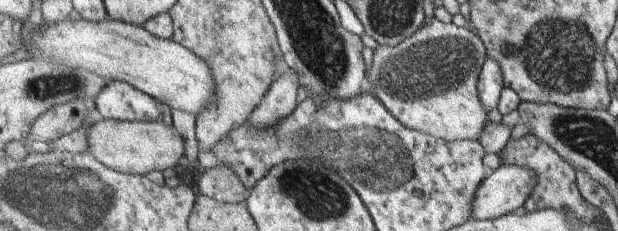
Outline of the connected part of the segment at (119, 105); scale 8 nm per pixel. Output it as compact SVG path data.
M113 80L96 100L105 120L118 121L159 121L162 104L148 93L120 80Z

